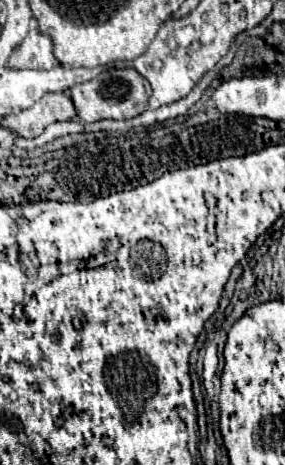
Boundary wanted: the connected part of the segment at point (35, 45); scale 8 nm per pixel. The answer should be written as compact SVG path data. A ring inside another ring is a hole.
M31 30L27 38L13 50L7 68L23 70L23 68L39 68L47 70L57 66L57 60L53 56L53 44L49 36L39 34L39 30Z

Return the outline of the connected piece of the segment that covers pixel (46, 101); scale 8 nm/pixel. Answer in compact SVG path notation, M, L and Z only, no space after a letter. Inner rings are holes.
M57 92L57 94L45 94L29 110L5 116L1 120L1 126L15 132L21 138L35 138L49 124L65 122L71 118L75 118L75 108L71 98L63 92Z

